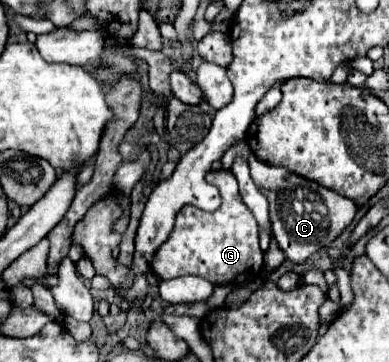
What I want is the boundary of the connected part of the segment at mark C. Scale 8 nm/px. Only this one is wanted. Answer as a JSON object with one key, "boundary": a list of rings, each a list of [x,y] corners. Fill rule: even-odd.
{"boundary":[[[252,153],[248,157],[252,179],[266,195],[270,205],[270,223],[272,235],[278,241],[278,247],[292,263],[304,263],[312,253],[322,247],[328,247],[352,221],[356,215],[356,203],[348,197],[342,197],[316,181],[304,179],[296,173],[290,173],[286,167],[276,167],[264,161],[258,161]]]}

